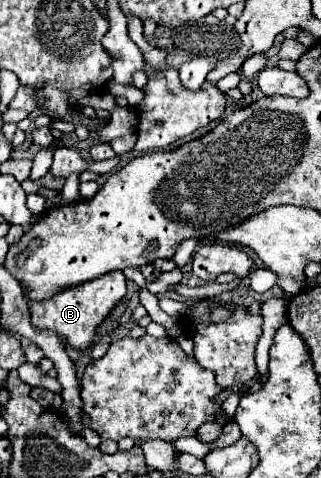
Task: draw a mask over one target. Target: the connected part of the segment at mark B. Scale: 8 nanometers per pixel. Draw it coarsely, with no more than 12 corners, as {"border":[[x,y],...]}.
{"border":[[122,271],[30,307],[32,327],[86,351],[126,295]]}

